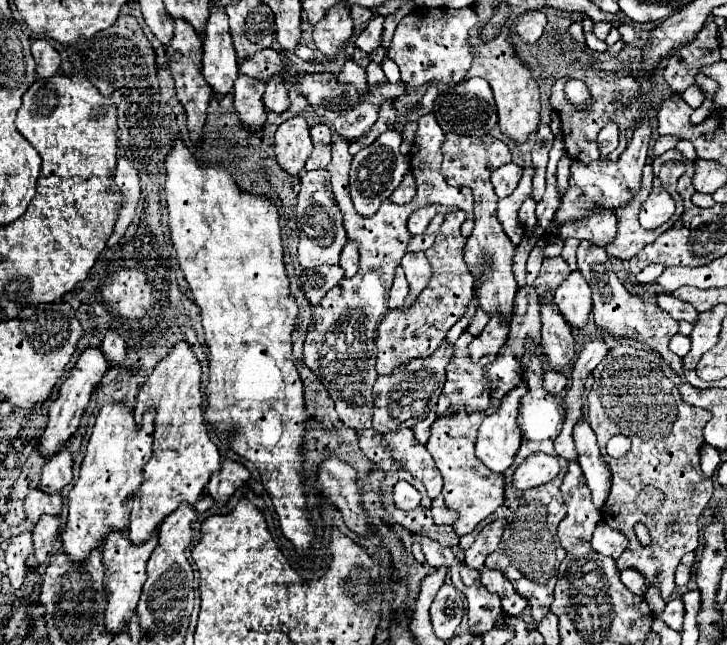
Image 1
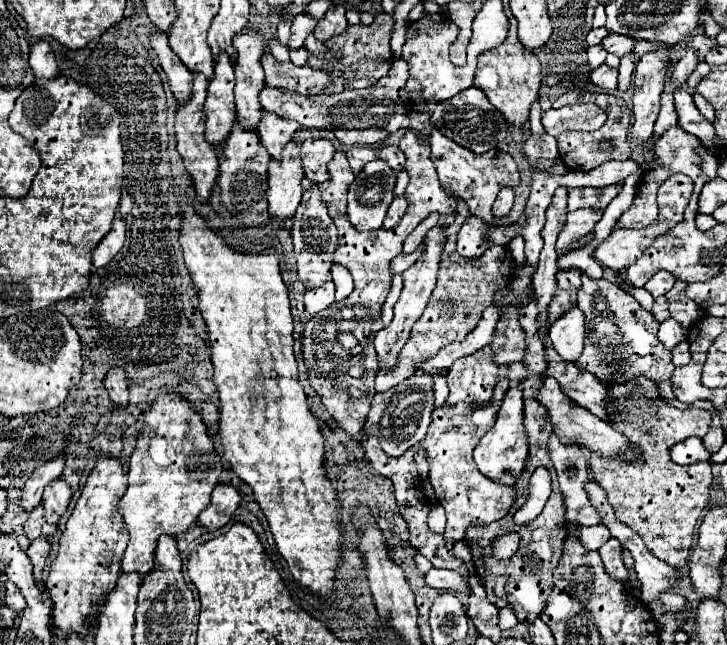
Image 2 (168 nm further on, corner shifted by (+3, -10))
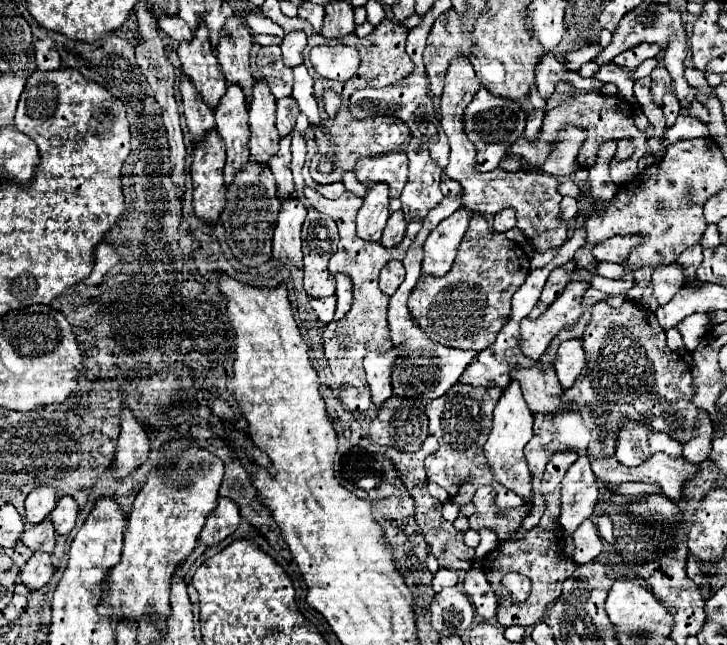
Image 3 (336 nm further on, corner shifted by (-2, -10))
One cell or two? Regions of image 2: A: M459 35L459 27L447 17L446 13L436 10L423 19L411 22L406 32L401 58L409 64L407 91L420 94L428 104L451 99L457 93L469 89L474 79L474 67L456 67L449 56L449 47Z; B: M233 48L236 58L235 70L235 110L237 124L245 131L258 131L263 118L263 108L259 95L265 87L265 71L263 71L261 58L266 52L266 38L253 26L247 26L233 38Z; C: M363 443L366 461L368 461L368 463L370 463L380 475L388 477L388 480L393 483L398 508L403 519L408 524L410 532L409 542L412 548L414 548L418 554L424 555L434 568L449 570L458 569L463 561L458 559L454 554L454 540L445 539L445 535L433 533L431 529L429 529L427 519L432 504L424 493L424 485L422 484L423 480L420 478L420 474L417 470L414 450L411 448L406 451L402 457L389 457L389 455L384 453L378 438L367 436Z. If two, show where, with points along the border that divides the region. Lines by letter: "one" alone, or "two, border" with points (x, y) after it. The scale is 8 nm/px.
A: one
B: one
C: one

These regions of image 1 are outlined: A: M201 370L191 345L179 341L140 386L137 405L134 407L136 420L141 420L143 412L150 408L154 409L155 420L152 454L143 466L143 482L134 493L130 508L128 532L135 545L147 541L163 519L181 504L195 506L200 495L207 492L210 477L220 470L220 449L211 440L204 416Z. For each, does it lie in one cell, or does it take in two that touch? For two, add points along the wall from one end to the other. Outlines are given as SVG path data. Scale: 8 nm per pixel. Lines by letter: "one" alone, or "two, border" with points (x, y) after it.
A: one

